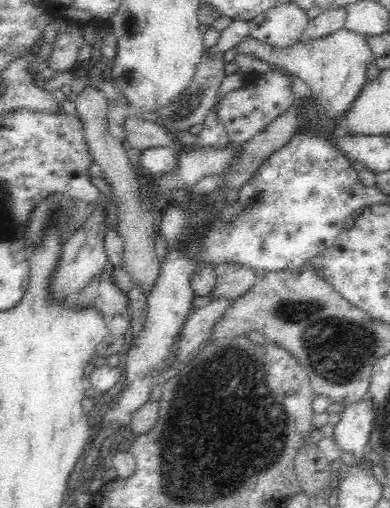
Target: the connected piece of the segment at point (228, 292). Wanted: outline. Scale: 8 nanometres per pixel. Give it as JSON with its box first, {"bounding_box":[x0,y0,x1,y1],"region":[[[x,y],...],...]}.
{"bounding_box":[210,264,257,300],"region":[[[219,264],[214,268],[217,278],[217,286],[210,294],[210,300],[226,298],[237,300],[243,297],[254,286],[257,279],[253,268],[240,264]]]}

